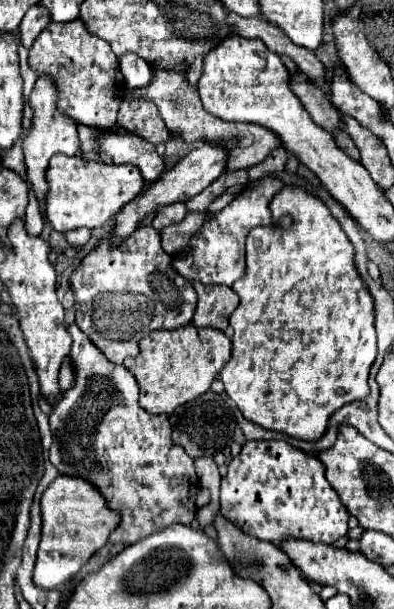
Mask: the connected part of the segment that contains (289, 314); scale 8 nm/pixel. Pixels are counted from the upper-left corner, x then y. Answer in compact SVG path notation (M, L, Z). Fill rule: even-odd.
M285 185L269 203L269 209L273 213L273 223L267 227L255 227L251 229L249 237L247 237L247 271L245 277L233 283L233 291L239 295L241 303L237 307L237 311L231 315L231 327L233 327L233 357L229 359L229 363L221 369L219 379L225 383L225 393L235 401L235 405L239 407L239 411L245 415L245 419L265 427L265 429L273 429L273 431L281 431L287 433L291 437L303 439L303 441L317 441L325 429L327 429L327 421L329 415L333 411L337 411L339 407L343 407L345 403L351 401L359 401L363 397L369 395L369 385L367 385L367 377L369 377L369 369L377 357L377 345L375 345L375 305L371 299L371 293L365 285L365 281L361 279L357 265L355 265L355 247L351 245L351 241L347 239L345 231L341 229L339 221L331 215L331 211L327 209L327 205L307 193L303 187L297 185ZM283 217L291 217L291 225L283 227L281 219Z

